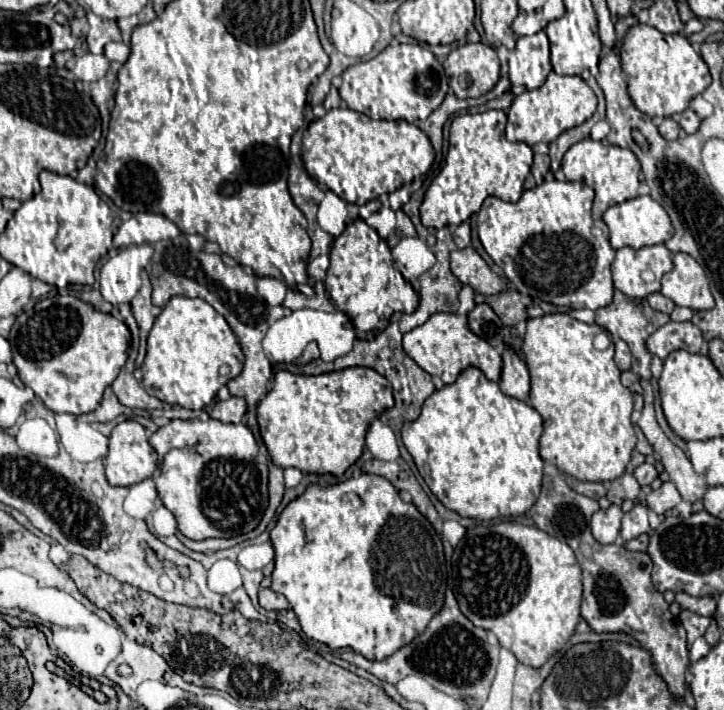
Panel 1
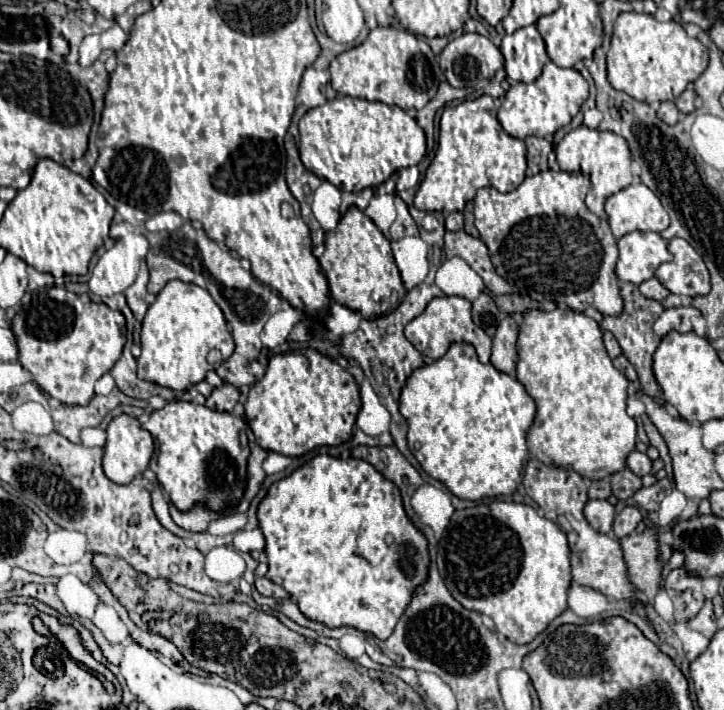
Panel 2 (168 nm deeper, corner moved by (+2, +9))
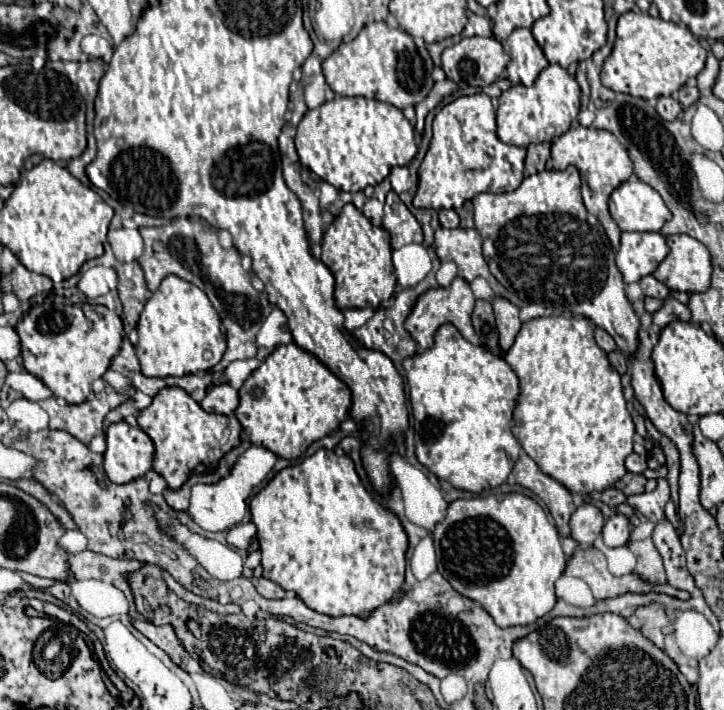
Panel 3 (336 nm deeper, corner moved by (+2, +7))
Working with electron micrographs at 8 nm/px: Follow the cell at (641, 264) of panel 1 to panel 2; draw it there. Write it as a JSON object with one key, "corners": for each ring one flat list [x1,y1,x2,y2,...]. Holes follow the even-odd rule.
{"corners":[[629,232,619,238,615,274,623,282,641,284,655,276,659,264,669,262,667,240,657,232]]}

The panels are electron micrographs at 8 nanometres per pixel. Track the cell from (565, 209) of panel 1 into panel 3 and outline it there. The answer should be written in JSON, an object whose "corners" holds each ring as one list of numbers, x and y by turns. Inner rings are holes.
{"corners":[[569,166,567,170,559,172,559,170,545,170,545,172,537,172,533,176,525,176,525,180,521,182,521,186,513,192,505,192,505,194,491,194,491,192,483,192,483,194,477,194,473,198,473,206,475,206,475,220,477,220,477,232,481,234,483,238,483,256,485,256,485,262,489,264,489,270,491,274,509,290,513,290,523,302,531,304,531,302,537,302,537,304,543,304,543,306,549,306,553,308,555,312,563,312,563,310,571,310,575,314,581,314,585,318,589,318,595,326,607,330,613,340,617,342,617,348,627,356,627,358,633,358,637,354,637,346,639,346,639,338,637,338,637,332,639,332,639,320,637,320,637,314,633,312,633,306,631,302,627,300,625,296,625,282,623,282,623,276,621,272,617,270,615,266,615,252,611,250,611,244,607,240,607,234,603,230,603,226,599,224,599,220,589,214,583,206,583,198,581,198,581,180,579,180,579,172,577,168]]}

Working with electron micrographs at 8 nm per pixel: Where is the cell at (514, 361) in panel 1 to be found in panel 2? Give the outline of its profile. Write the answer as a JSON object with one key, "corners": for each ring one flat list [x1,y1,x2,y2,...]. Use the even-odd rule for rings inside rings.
{"corners":[[507,316,501,320,497,326,497,334,493,340,493,354,491,354,491,364,505,372,505,374,515,374,519,362,519,352,517,352,517,322,513,316]]}

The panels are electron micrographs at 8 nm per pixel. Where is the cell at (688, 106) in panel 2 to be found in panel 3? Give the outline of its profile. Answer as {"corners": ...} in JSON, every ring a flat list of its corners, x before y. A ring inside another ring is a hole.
{"corners":[[687,82,675,96,683,104,683,108,689,108,691,104,695,104,699,100,699,90,697,90,695,82]]}

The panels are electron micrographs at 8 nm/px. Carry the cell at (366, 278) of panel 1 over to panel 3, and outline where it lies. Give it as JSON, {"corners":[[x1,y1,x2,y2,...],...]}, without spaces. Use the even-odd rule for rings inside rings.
{"corners":[[345,204,341,214,323,234,321,262,335,276,335,302,345,308,381,308,395,292,397,278,391,262,391,238,383,228,373,226,353,204]]}

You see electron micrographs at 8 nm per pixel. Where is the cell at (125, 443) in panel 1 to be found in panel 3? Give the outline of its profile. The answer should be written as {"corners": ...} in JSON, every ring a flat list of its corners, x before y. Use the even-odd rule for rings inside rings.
{"corners":[[127,422,111,424,107,430,107,450,105,450,105,474,115,484,127,484,141,478,151,470,153,462,153,442,139,428]]}

